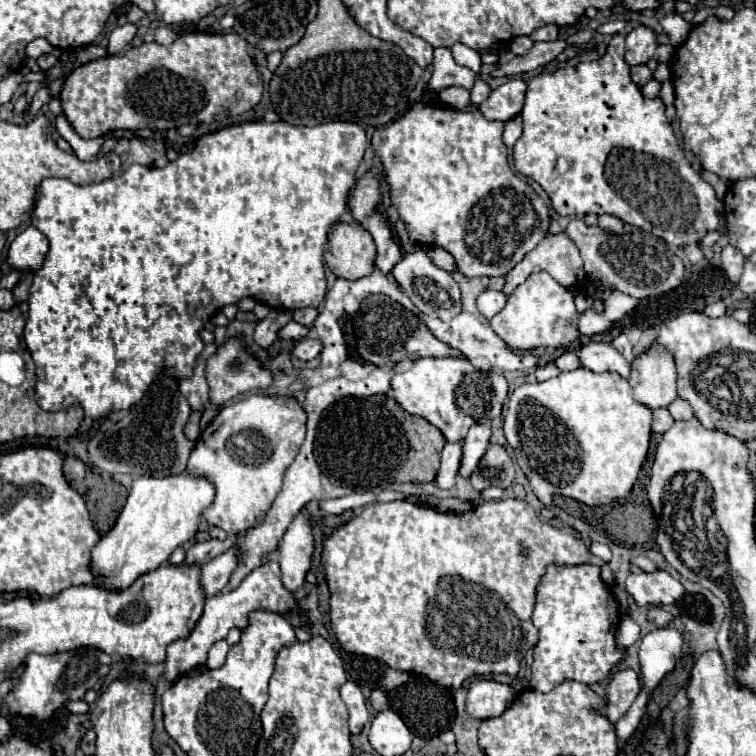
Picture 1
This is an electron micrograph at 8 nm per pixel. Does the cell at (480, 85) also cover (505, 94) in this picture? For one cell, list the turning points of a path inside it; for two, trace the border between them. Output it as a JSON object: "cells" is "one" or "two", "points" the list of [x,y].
{"cells":"two","points":[[472,108],[475,106],[479,106],[479,104],[482,104],[491,95],[492,91]]}

